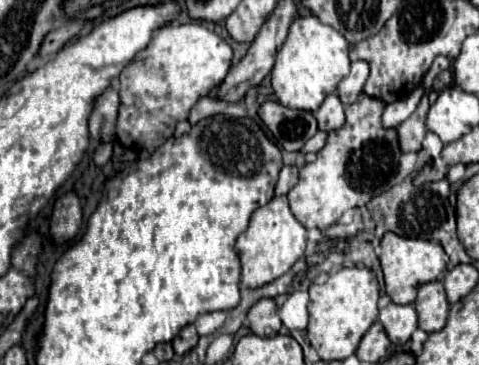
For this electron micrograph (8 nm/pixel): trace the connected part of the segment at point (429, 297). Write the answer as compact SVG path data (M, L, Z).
M431 281L419 287L419 295L415 299L415 311L419 317L419 329L433 333L445 327L449 303L441 281Z

